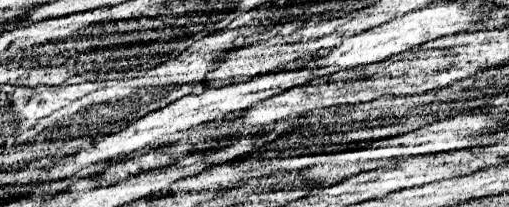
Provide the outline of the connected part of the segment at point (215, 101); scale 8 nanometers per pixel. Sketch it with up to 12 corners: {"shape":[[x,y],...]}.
{"shape":[[302,65],[186,95],[62,157],[60,179],[304,83]]}

